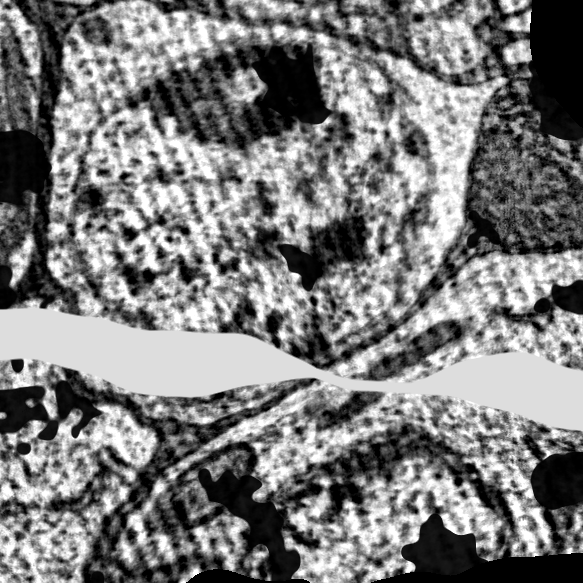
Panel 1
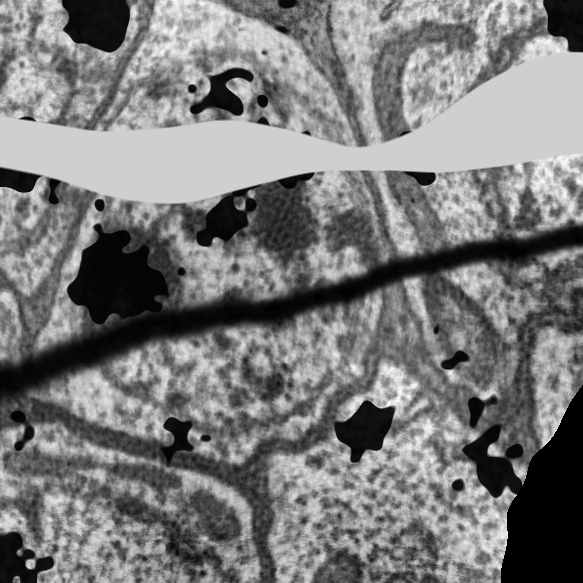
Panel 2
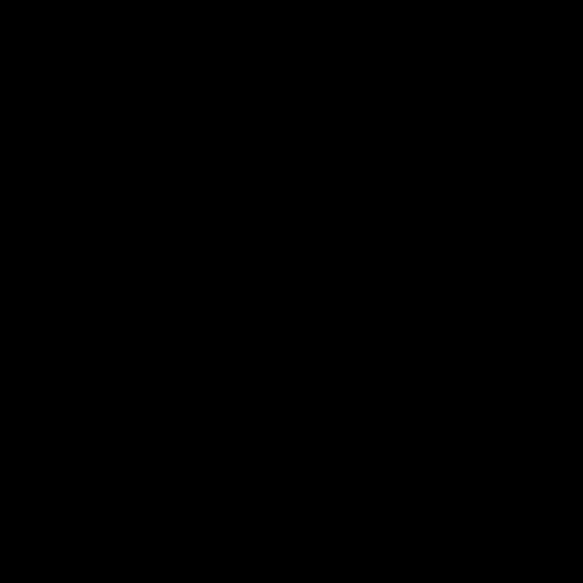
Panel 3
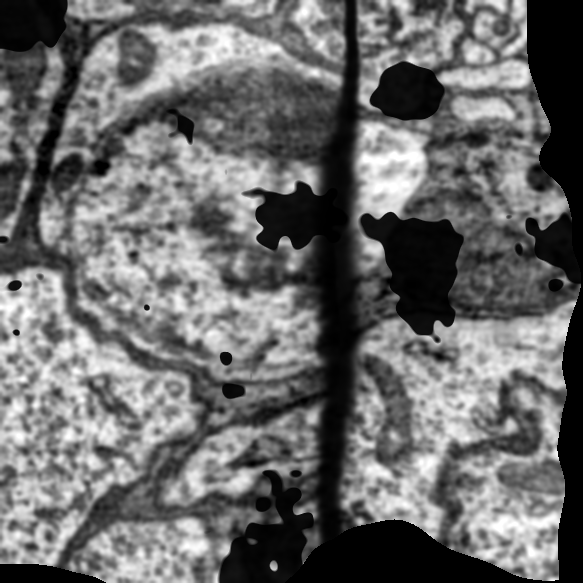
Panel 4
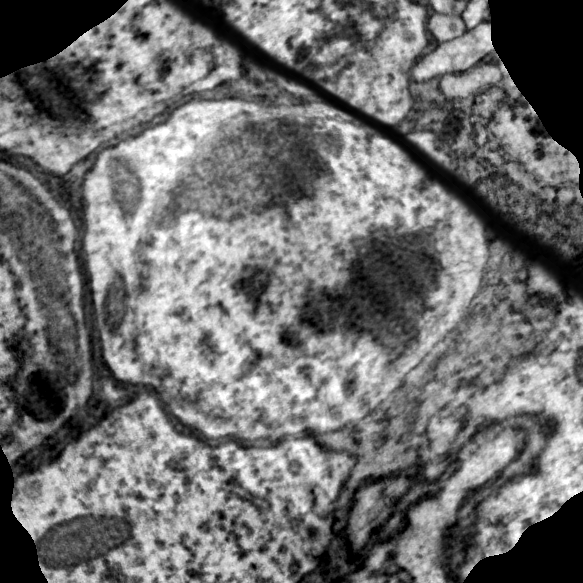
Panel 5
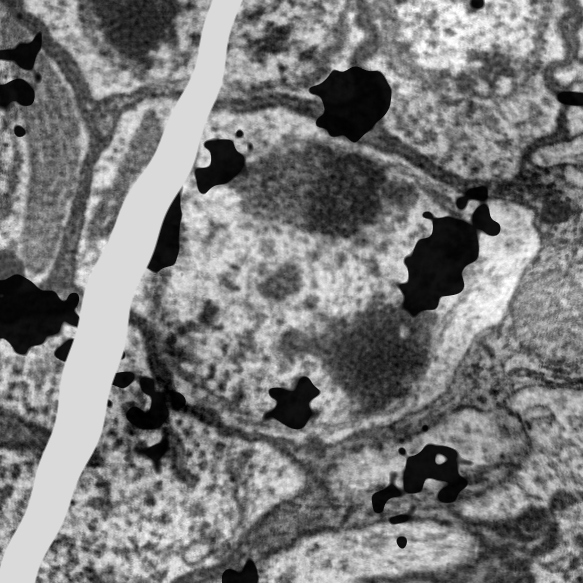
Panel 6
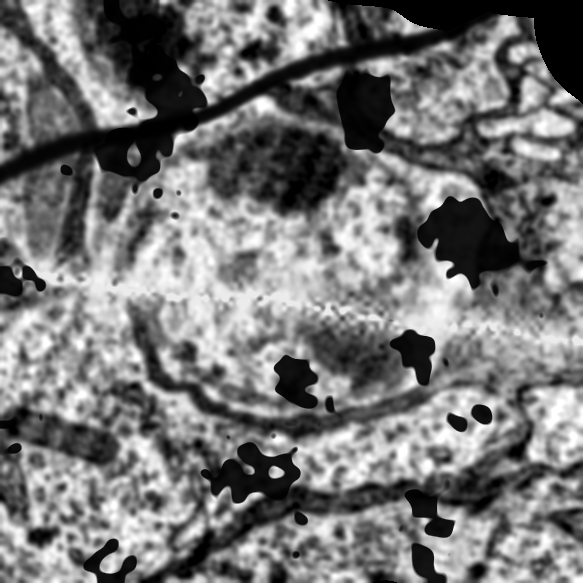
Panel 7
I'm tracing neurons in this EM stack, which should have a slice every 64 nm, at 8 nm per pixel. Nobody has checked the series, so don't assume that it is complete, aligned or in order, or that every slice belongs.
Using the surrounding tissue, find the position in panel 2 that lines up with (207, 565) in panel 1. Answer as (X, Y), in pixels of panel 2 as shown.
(542, 341)

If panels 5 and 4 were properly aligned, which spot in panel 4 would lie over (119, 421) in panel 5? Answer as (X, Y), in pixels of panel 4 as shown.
(25, 271)

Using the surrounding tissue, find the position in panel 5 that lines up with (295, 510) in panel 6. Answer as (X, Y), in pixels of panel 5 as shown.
(375, 483)

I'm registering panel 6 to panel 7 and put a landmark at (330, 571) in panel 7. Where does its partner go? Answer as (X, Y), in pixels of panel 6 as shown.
(335, 582)

